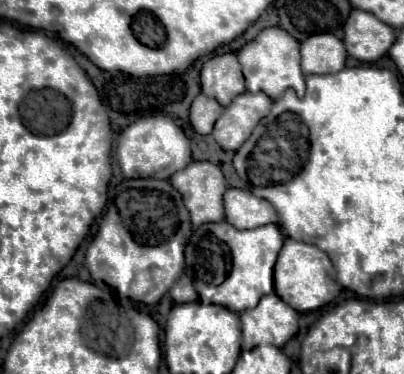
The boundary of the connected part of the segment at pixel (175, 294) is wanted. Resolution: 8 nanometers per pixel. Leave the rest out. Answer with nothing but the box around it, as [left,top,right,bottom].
[170,274,198,302]

